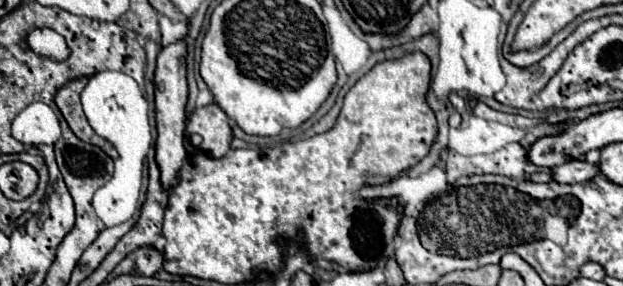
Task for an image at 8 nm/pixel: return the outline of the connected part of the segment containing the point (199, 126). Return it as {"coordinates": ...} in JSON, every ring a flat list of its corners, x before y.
{"coordinates":[[215,103,193,111,187,121,187,133,199,133,203,137,201,149,213,159,221,159,229,151,233,139,229,117]]}

